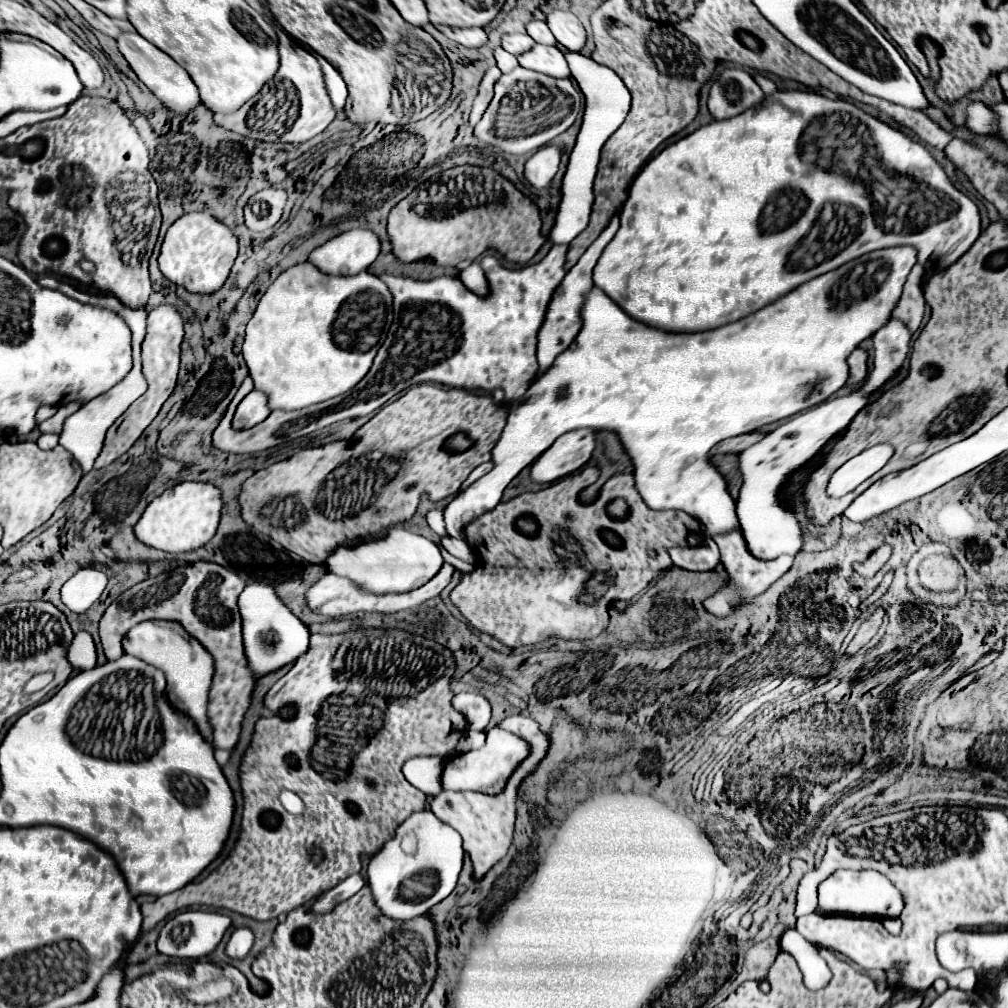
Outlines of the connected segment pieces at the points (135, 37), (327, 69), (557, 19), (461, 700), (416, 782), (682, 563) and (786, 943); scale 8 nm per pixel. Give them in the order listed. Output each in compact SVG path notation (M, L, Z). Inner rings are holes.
M122 33L122 37L118 37L118 49L124 55L124 59L130 63L130 67L134 69L134 73L138 75L138 79L172 111L176 113L186 113L192 107L196 107L200 103L198 97L198 89L194 85L194 81L190 79L190 75L164 51L160 51L158 47L154 47L150 41L146 41L142 35L138 33Z
M316 55L316 57L318 57L318 61L320 61L320 65L322 65L324 79L326 79L326 87L328 87L330 99L332 99L332 105L334 105L336 111L340 111L340 109L344 107L344 101L346 101L346 95L348 95L346 85L344 85L344 81L342 81L340 73L338 73L326 59L322 59L320 55Z
M552 11L546 17L546 23L554 39L568 51L580 51L586 43L586 31L578 17L570 11Z
M476 691L458 693L458 695L454 695L452 705L454 705L454 709L458 709L466 717L470 729L484 731L488 727L488 721L490 721L490 703L486 701L484 695L476 693Z
M412 757L404 763L404 777L424 795L438 795L440 789L440 773L444 767L444 759L440 757Z
M712 539L706 545L698 545L698 547L670 549L670 557L676 567L688 569L688 571L710 571L720 563L718 547Z
M788 929L780 939L780 949L790 953L802 969L804 983L808 989L822 989L830 981L830 969L818 953L818 945L806 941L796 929Z

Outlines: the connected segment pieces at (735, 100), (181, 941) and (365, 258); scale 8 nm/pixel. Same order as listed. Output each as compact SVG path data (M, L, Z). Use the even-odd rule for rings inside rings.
M724 69L710 89L708 109L714 119L722 121L740 115L762 99L762 89L744 69Z
M184 911L166 921L158 935L158 951L168 957L180 957L180 959L200 959L208 957L218 943L224 937L224 929L230 927L230 917L228 915L208 915L214 911ZM190 919L190 925L188 925Z
M350 229L322 247L316 247L308 261L330 275L358 275L366 271L380 253L380 241L368 229Z

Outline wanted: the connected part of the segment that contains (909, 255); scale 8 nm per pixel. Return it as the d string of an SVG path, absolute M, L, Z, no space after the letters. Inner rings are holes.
M888 247L882 251L872 251L858 261L850 261L836 271L824 273L822 277L800 285L786 297L774 301L774 305L768 305L766 309L760 309L742 321L688 335L666 333L638 323L628 317L606 293L602 293L598 287L592 287L590 293L586 293L586 305L582 305L582 329L578 331L578 337L574 337L572 345L558 355L554 365L530 385L526 395L510 403L506 427L500 441L492 449L494 469L474 481L474 485L460 489L444 507L446 533L452 537L464 537L462 529L482 513L494 509L506 485L526 465L546 451L556 437L578 427L612 431L618 435L634 465L636 489L650 509L684 511L706 527L708 537L738 529L736 503L726 491L724 477L708 463L708 451L722 439L756 431L762 425L810 409L846 385L850 369L846 363L848 355L890 319L890 313L898 303L914 265L914 247ZM854 265L862 267L862 271L856 273ZM560 389L566 389L564 399L556 397Z

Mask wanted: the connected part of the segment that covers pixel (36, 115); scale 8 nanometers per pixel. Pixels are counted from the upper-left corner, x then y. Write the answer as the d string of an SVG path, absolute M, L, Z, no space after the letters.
M58 107L58 109L52 109L52 111L32 111L32 113L14 111L14 113L4 117L4 137L14 133L22 125L34 125L34 123L40 123L40 121L46 121L46 119L60 117L64 111L66 111L66 107Z

